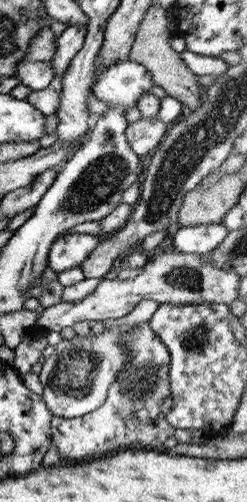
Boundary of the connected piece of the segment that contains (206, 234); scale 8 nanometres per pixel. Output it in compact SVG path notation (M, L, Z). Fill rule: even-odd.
M221 223L180 226L172 236L172 245L176 252L205 254L216 249L227 232L227 229Z

